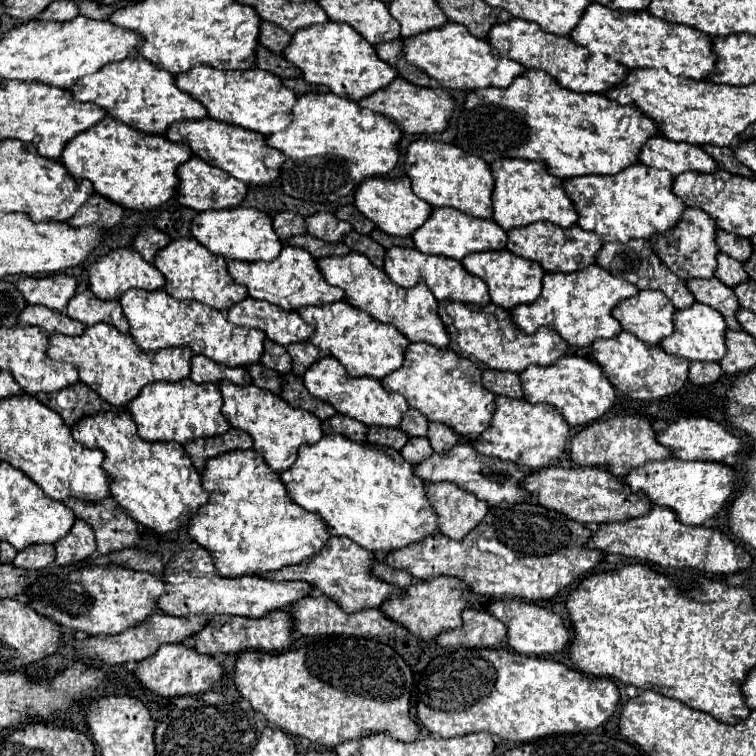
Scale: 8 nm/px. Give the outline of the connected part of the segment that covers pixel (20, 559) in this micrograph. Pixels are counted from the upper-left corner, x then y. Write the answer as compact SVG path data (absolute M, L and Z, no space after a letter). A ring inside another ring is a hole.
M35 544L25 550L19 550L13 566L25 568L25 570L43 570L53 566L55 562L55 546L53 544Z

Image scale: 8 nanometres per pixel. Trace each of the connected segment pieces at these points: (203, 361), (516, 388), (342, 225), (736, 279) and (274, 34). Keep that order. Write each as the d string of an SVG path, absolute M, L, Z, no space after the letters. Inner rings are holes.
M193 356L191 358L191 374L189 374L189 378L193 382L197 382L197 384L201 384L201 382L217 384L217 382L221 382L225 378L225 374L223 374L223 366L209 360L207 356Z
M485 370L483 372L483 386L493 394L503 394L509 398L523 398L519 374L515 372L499 372L499 370Z
M319 212L319 214L307 216L305 218L305 226L307 226L307 232L311 236L315 236L319 240L325 240L325 242L341 242L345 232L351 230L349 222L337 220L329 212Z
M725 254L717 256L715 278L719 278L729 288L733 288L735 284L741 284L741 282L749 280L749 276L745 276L743 264L739 260L733 260L731 256L725 256Z
M259 24L259 44L269 48L273 54L281 54L283 48L289 44L291 34L287 34L283 28L277 28L275 24Z

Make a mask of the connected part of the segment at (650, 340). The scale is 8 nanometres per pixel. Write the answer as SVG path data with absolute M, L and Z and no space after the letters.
M639 290L635 296L619 302L613 312L625 332L635 334L645 344L659 344L673 332L675 308L663 292Z

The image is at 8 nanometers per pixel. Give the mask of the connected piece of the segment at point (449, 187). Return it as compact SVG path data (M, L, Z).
M415 140L405 152L405 172L411 178L413 192L429 202L433 208L451 206L469 216L491 218L491 194L493 194L493 176L489 166L457 146L437 142L437 140Z

